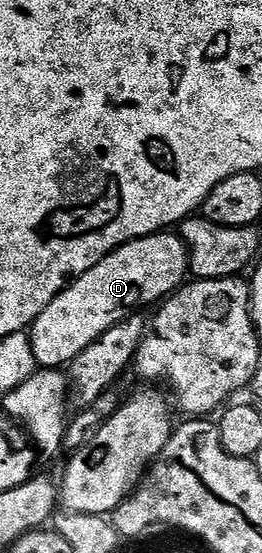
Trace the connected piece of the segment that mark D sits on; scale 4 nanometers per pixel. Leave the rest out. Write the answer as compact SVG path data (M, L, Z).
M175 232L152 233L149 237L139 237L137 241L120 246L100 260L90 271L76 278L67 289L62 290L46 307L46 311L42 311L42 315L38 315L38 319L32 322L30 338L37 366L41 369L60 369L67 366L78 354L86 351L86 347L90 347L94 339L110 331L114 323L140 311L143 305L155 306L171 297L181 285L185 284L189 273L188 248Z

